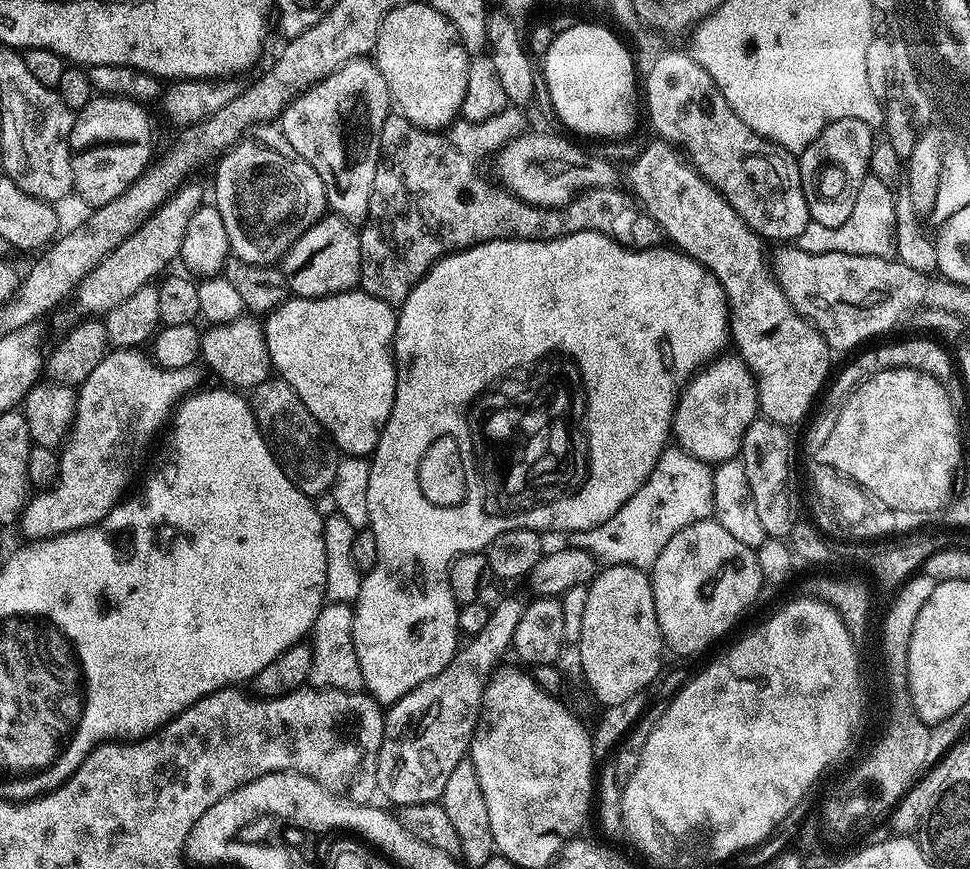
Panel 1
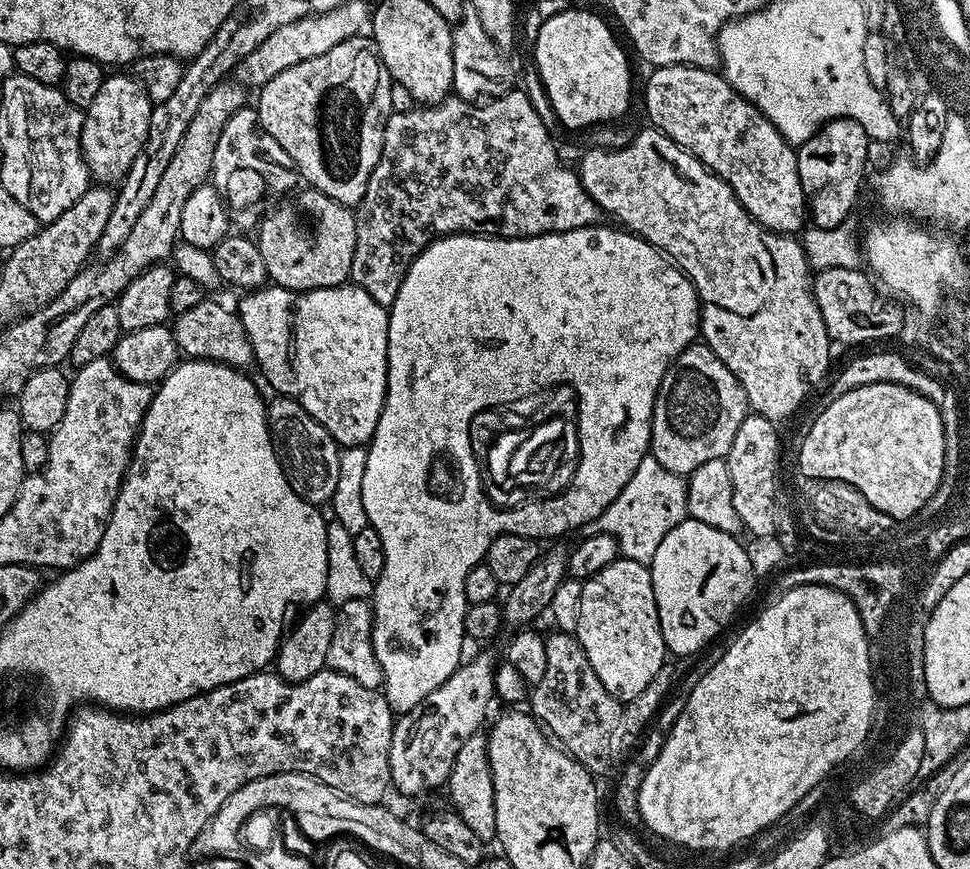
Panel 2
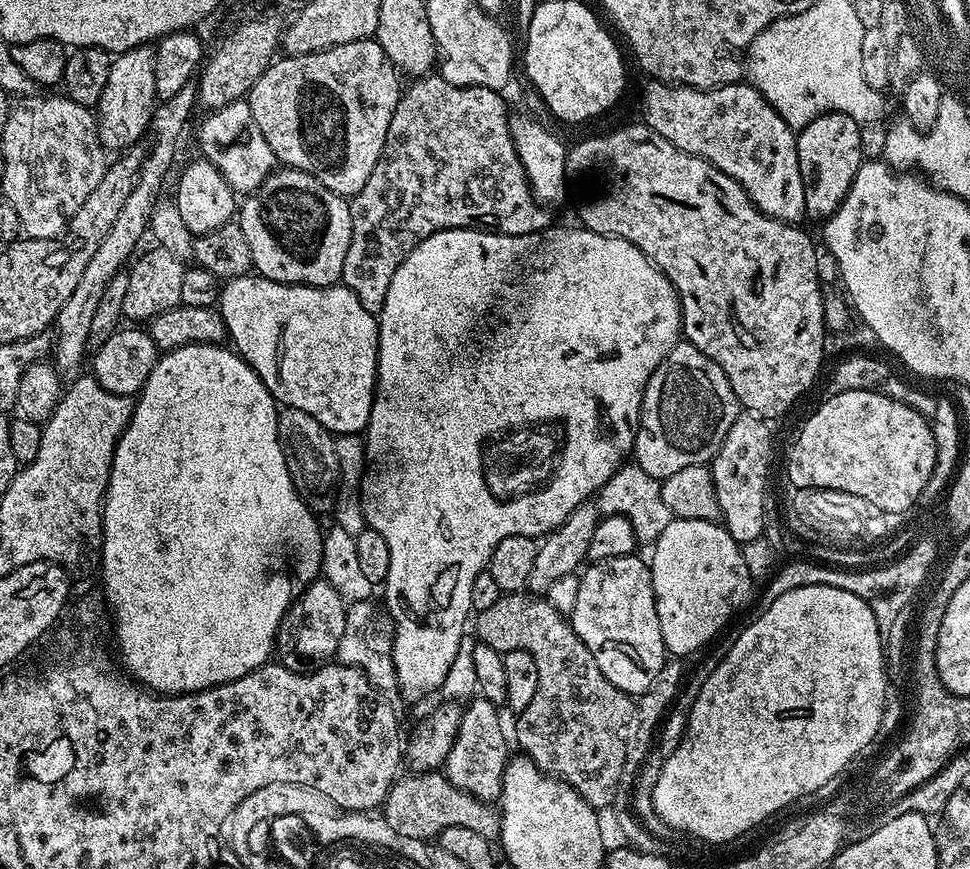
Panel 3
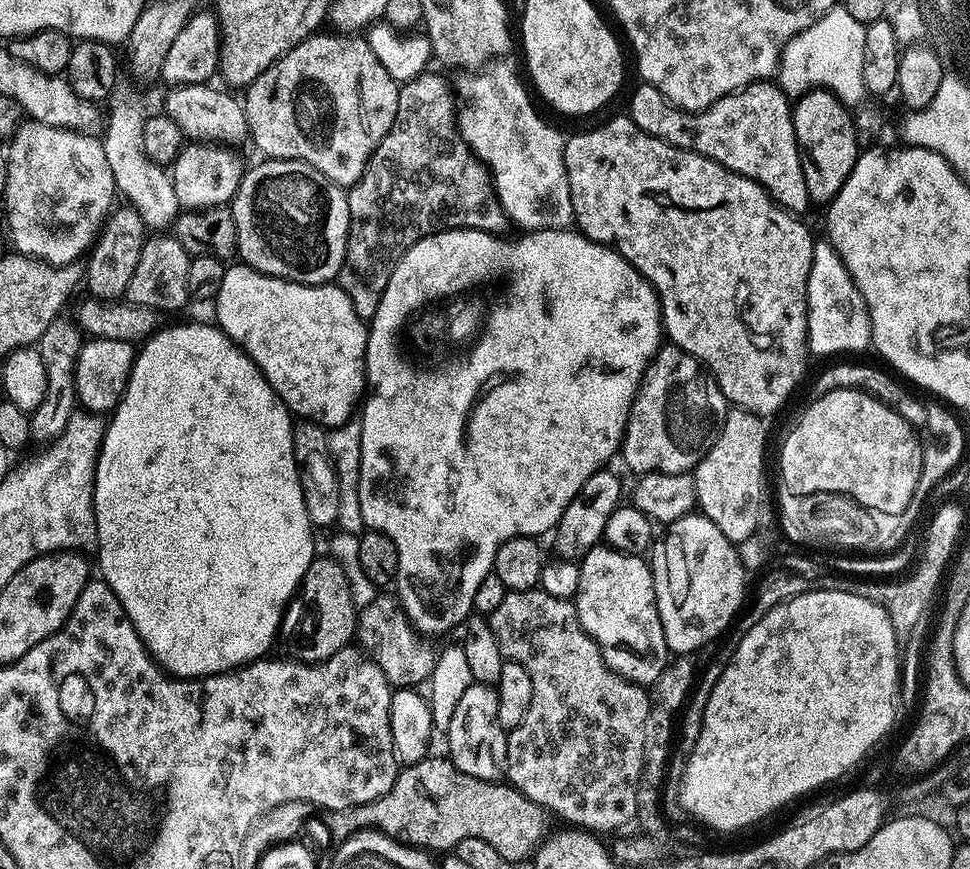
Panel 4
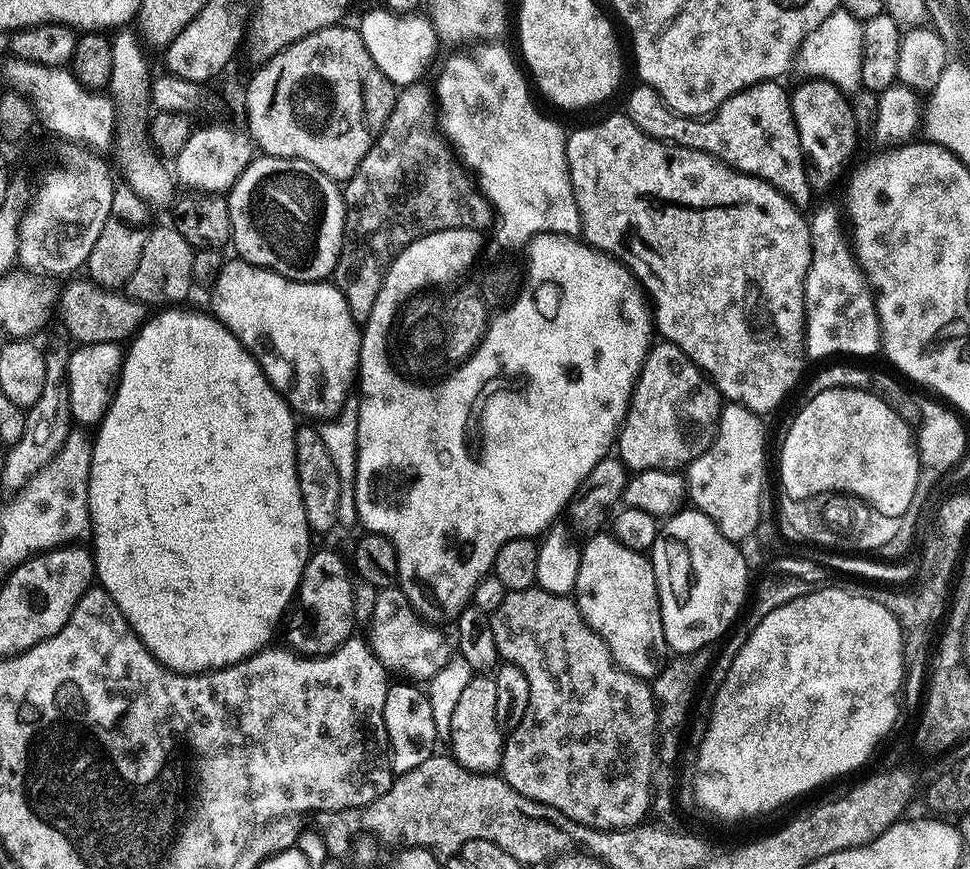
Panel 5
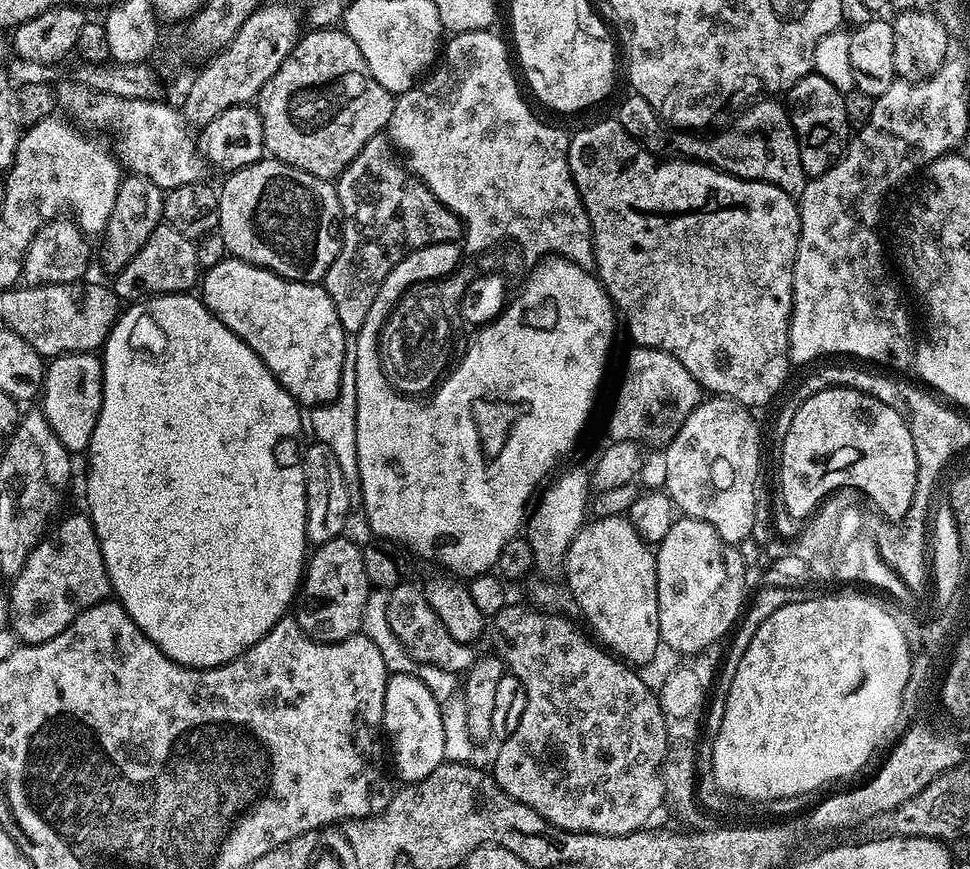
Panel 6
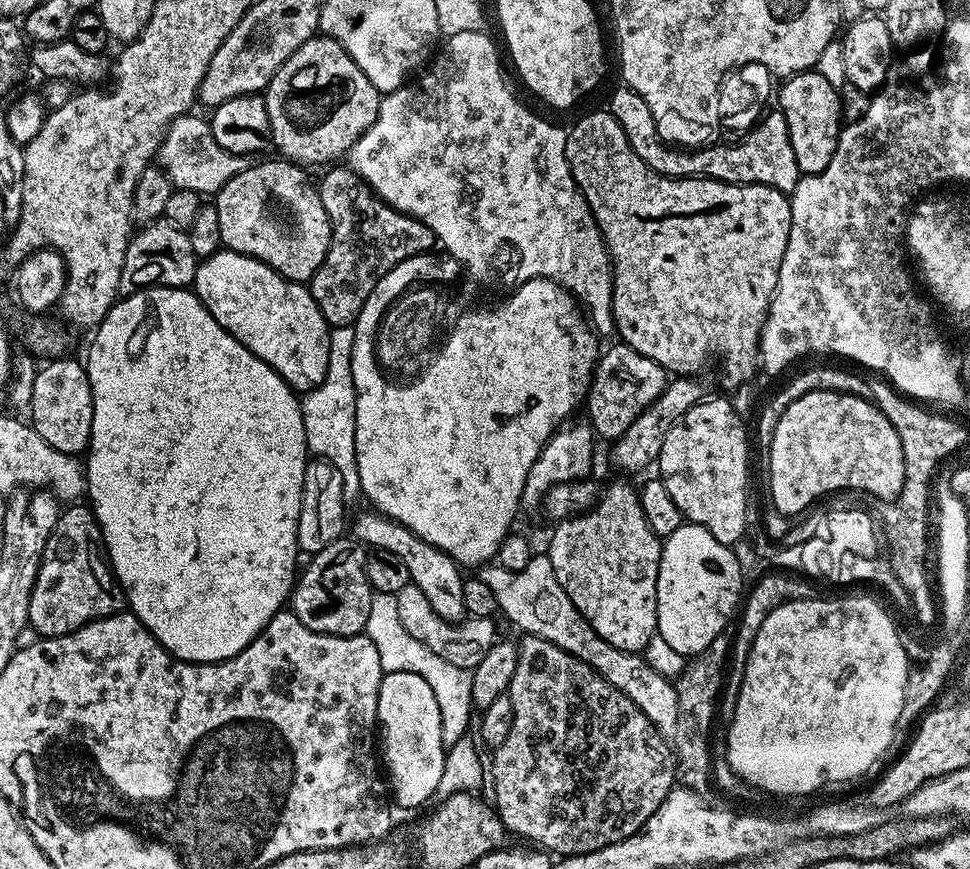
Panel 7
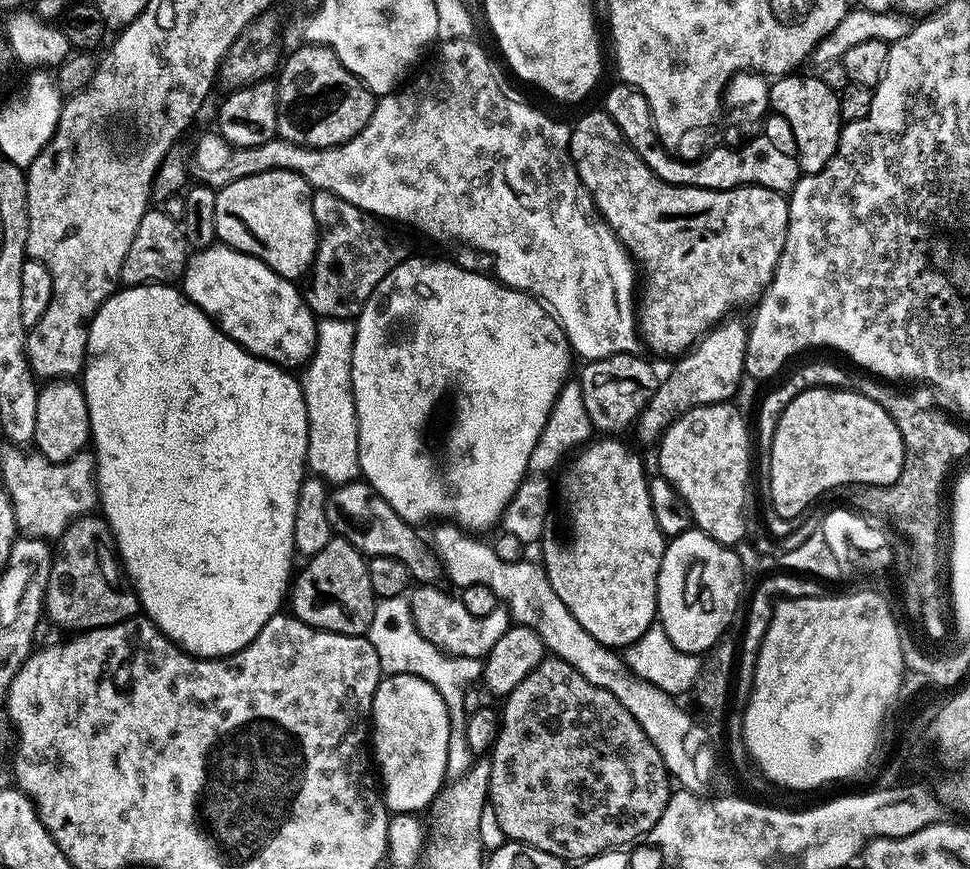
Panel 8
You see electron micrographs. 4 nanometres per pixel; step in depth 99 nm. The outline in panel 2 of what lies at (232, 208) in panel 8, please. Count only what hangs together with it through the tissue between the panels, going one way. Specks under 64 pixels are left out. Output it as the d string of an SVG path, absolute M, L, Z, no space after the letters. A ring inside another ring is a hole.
M304 191L308 192L295 193L296 204L284 204L281 208L273 207L258 225L258 243L262 250L262 258L266 261L269 281L277 288L289 288L295 292L333 288L345 283L352 274L356 245L356 217L353 209L347 204L334 202L334 198L321 192Z

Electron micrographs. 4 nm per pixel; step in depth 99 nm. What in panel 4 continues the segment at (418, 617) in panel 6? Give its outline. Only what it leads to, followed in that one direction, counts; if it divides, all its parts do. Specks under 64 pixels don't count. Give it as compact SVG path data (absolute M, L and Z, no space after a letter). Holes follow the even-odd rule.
M377 594L374 602L359 609L356 617L355 639L358 644L360 640L359 647L364 655L375 662L378 670L382 670L382 674L386 674L388 683L393 689L416 688L431 680L437 653L434 648L432 652L431 646L428 645L431 643L421 638L416 629L412 627L399 599L392 594L384 595L388 594Z

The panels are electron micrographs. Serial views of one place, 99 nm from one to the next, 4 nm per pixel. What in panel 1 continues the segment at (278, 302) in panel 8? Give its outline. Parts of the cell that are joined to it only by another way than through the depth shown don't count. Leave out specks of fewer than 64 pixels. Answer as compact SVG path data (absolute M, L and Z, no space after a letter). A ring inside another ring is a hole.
M349 290L336 292L332 296L296 296L295 298L289 298L284 303L279 304L273 312L267 313L266 319L263 321L266 346L269 347L269 358L275 375L279 379L285 380L294 390L294 394L298 394L298 398L302 398L306 410L310 410L310 414L314 414L316 421L324 427L325 432L332 437L332 443L344 456L371 457L372 451L378 446L378 438L390 418L390 410L394 406L394 394L398 383L398 364L394 359L397 315L397 309L393 305L382 302L362 290Z

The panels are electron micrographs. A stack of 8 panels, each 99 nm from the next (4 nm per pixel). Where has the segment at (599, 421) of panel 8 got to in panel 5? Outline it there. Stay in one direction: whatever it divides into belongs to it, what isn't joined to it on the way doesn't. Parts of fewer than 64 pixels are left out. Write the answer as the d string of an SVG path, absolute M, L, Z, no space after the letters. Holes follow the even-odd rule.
M667 342L653 343L640 365L640 372L634 377L632 396L626 401L624 422L619 425L615 447L620 447L618 459L633 473L662 468L676 470L687 466L705 452L714 432L714 425L720 416L722 397L712 381L701 372L700 367L678 346Z

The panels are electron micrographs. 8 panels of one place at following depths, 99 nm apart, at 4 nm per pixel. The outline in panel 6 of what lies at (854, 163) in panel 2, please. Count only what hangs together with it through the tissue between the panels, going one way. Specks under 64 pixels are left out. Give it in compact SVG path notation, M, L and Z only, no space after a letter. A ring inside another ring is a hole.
M815 74L803 76L786 93L786 107L792 117L792 129L796 131L805 177L820 176L830 170L848 147L850 125L846 118L844 97L845 93L839 92L834 82Z

